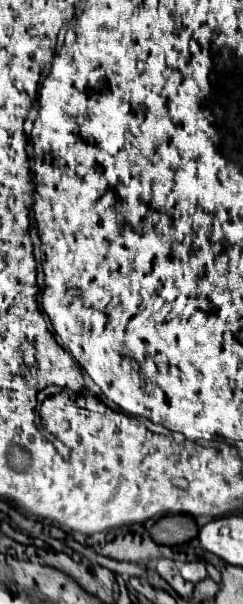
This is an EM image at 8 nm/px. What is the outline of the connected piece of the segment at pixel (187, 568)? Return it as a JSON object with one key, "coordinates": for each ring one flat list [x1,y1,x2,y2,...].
{"coordinates":[[187,562,187,564,181,568,181,576,183,576,185,580,203,580,203,578,207,578,205,564,203,564,203,562]]}

